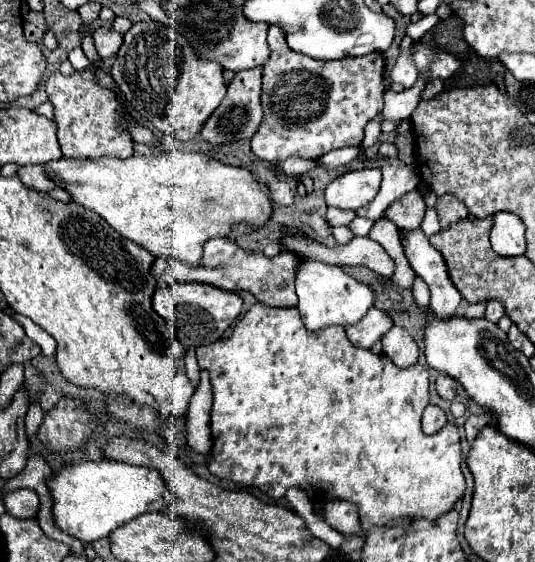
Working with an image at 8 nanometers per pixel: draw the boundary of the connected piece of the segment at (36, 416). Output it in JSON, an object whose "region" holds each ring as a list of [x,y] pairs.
{"region":[[[32,403],[30,405],[30,409],[28,409],[28,415],[26,415],[26,433],[28,433],[28,437],[34,437],[34,433],[36,433],[36,425],[40,425],[40,421],[42,421],[42,407],[40,407],[40,403]]]}

